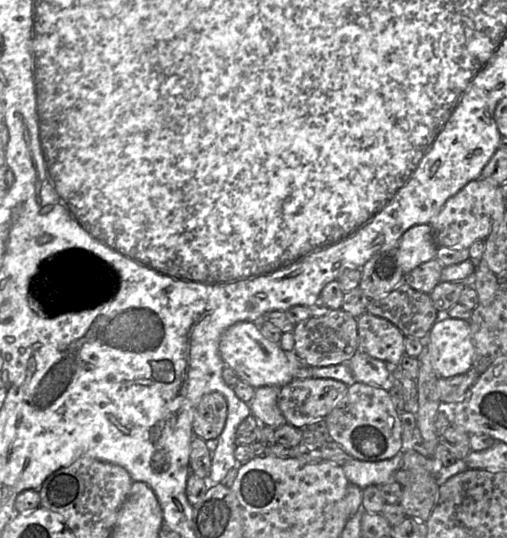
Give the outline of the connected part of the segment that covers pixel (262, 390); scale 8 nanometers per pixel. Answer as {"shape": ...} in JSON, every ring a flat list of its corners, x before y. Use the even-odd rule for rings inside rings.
{"shape":[[275,386,255,388,255,395,249,403,249,408,260,425,277,429,287,423,277,404,279,391,280,387]]}

